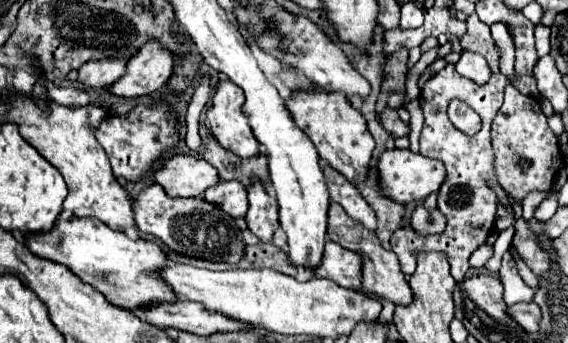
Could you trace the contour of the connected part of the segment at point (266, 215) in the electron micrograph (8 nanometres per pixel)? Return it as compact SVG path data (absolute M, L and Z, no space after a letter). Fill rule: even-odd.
M250 177L250 185L246 187L246 191L248 191L248 213L244 217L246 225L260 241L270 241L274 231L280 227L278 205L274 197L266 193L264 185L256 177Z

